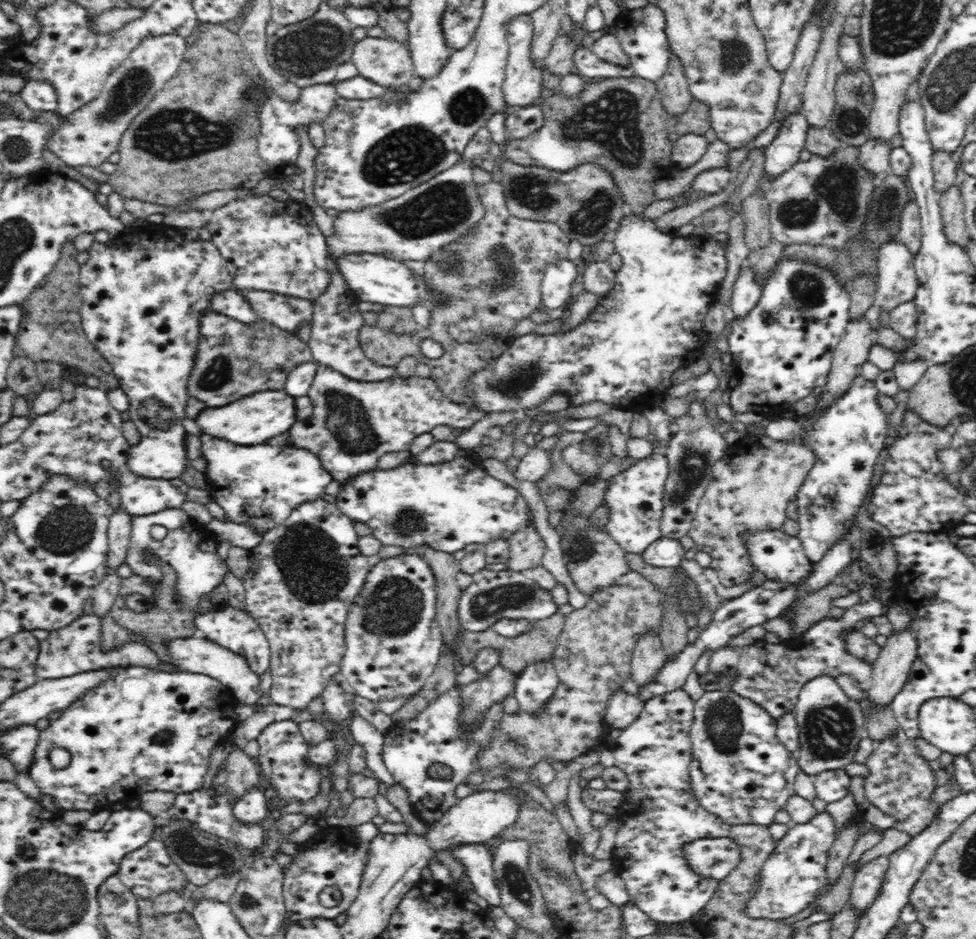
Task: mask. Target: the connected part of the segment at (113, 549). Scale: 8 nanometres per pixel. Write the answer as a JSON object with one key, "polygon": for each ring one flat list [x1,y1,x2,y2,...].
{"polygon":[[123,507,113,511,107,528,109,547,106,562,108,570,116,571,118,566,125,562,131,530,131,514,128,514]]}

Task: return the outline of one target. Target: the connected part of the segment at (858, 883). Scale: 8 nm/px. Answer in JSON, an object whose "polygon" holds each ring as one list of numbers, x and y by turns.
{"polygon":[[880,856,857,870,847,902,859,914,864,915,866,908,870,908,873,900,880,894,888,867,889,857]]}

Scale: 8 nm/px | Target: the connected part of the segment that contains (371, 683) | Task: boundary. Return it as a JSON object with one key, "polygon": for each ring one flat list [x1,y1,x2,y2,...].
{"polygon":[[404,553,373,561,362,588,348,607,345,622,345,650,341,662,343,678,354,693,373,703,409,699,432,676,440,660,443,636,437,621,436,579,430,565,418,553]]}

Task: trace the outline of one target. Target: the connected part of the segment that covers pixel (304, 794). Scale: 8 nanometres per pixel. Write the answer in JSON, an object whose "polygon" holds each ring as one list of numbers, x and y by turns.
{"polygon":[[290,720,272,722,266,726,258,736,258,757,255,758,259,764,261,776,268,781,272,790,276,791,278,799,286,803,305,803,309,805,320,792,323,781,322,772,315,765,308,762,308,750,310,745,304,739,299,730,299,725]]}

